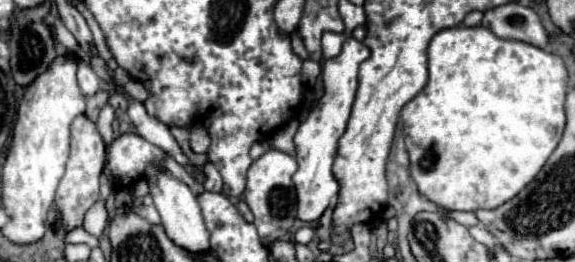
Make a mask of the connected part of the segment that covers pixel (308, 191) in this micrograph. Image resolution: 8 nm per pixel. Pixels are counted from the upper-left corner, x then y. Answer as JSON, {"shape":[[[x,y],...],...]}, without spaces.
{"shape":[[[348,38],[342,44],[342,52],[326,60],[322,66],[322,82],[324,82],[324,96],[320,102],[310,110],[310,116],[306,122],[300,124],[294,144],[296,144],[296,158],[298,158],[298,170],[292,176],[296,192],[298,192],[298,218],[304,222],[314,222],[322,216],[326,206],[330,206],[330,200],[338,196],[340,184],[332,176],[332,162],[336,158],[336,148],[338,148],[338,138],[344,134],[350,110],[354,104],[356,88],[358,88],[358,66],[370,56],[370,50],[354,40]]]}

